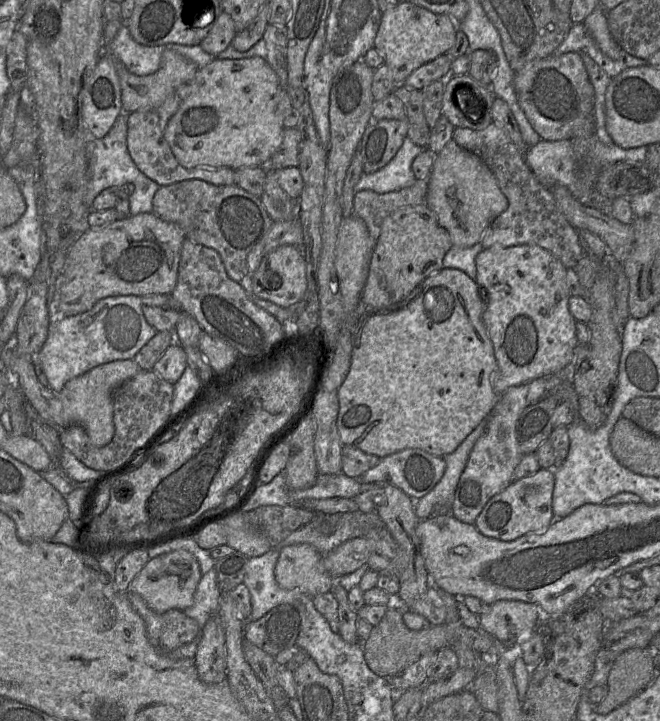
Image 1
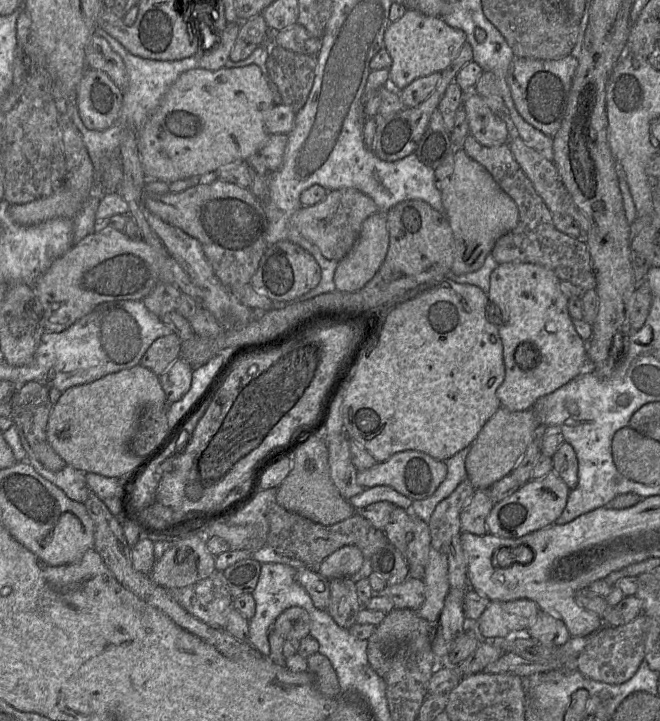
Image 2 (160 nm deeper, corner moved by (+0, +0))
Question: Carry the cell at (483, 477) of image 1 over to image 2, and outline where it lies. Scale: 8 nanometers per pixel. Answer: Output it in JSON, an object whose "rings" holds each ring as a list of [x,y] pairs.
{"rings":[[[476,489],[460,514],[462,532],[480,536],[487,534],[486,518],[493,506],[487,489]]]}

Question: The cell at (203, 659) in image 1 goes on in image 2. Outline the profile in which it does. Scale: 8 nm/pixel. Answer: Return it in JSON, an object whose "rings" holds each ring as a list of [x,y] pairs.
{"rings":[[[222,572],[186,587],[167,589],[172,598],[189,614],[210,627],[224,629],[234,598]]]}

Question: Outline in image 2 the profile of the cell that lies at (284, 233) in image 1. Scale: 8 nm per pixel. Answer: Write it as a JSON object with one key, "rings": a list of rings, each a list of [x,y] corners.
{"rings":[[[345,188],[328,191],[326,197],[315,205],[302,206],[291,215],[290,222],[305,239],[319,248],[325,258],[340,261],[350,252],[357,241],[363,222],[377,212],[379,212],[379,208],[372,198],[355,188]]]}

